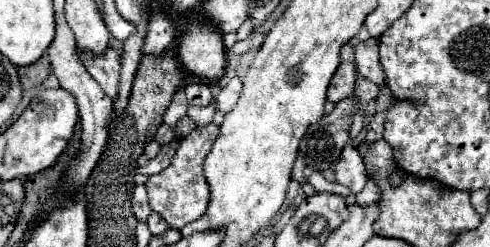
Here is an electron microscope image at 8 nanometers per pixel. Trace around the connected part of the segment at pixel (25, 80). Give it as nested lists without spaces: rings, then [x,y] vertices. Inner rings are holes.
[[[44,55],[42,59],[38,59],[36,63],[32,65],[26,65],[26,67],[18,67],[18,77],[20,77],[20,85],[24,91],[32,89],[32,87],[38,87],[44,83],[44,79],[50,75],[50,61],[48,57]]]

